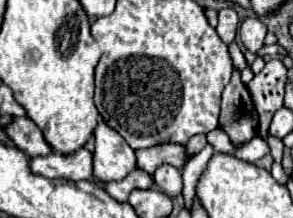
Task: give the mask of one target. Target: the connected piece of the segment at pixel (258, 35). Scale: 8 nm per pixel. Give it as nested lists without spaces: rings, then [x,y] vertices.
[[[246,18],[240,24],[240,38],[250,52],[258,52],[264,46],[266,26],[258,18]]]

